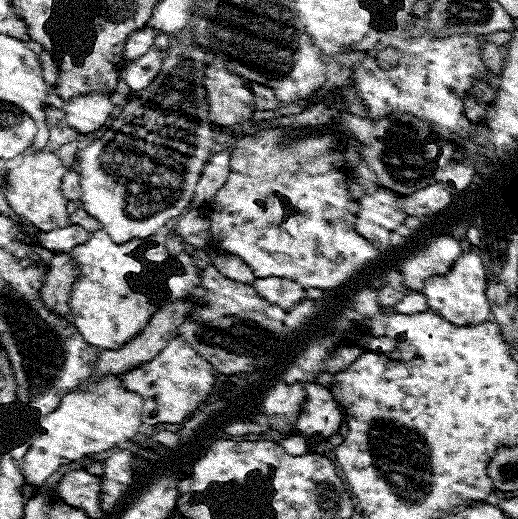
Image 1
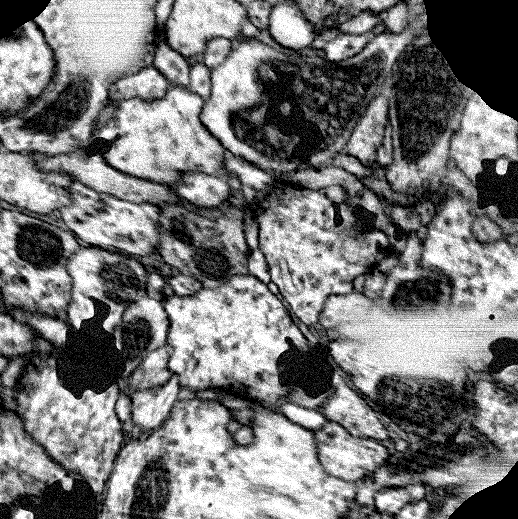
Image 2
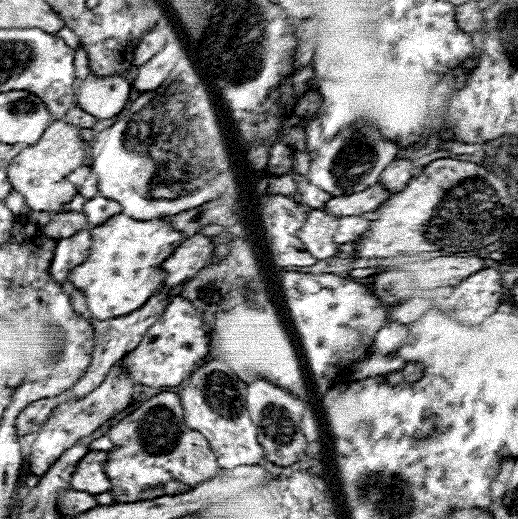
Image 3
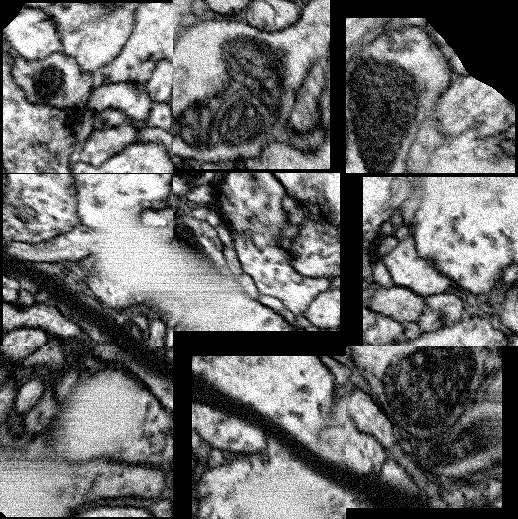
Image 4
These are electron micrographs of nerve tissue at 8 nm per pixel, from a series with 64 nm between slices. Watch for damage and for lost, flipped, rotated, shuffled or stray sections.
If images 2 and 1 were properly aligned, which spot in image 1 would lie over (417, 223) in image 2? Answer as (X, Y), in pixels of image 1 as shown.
(335, 107)

